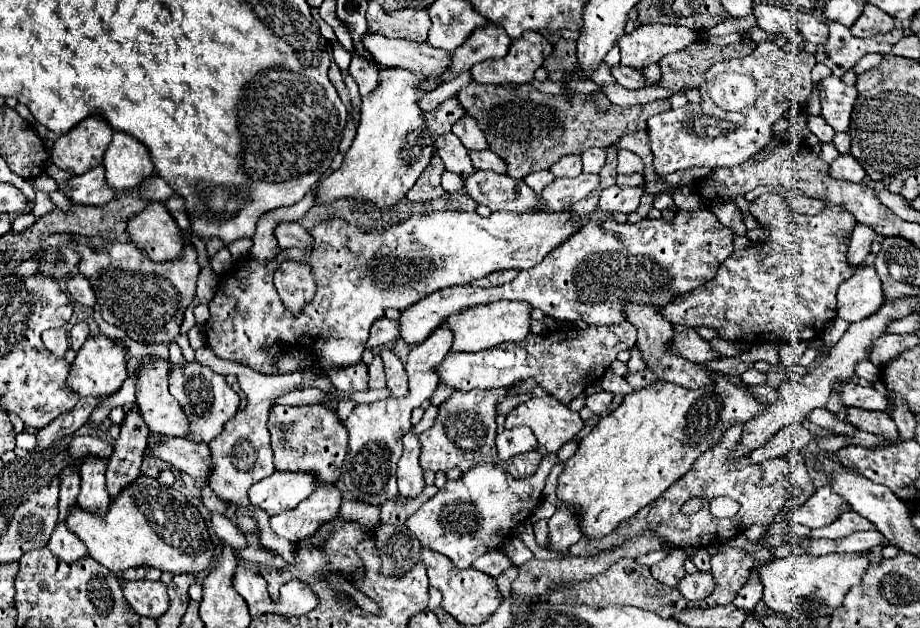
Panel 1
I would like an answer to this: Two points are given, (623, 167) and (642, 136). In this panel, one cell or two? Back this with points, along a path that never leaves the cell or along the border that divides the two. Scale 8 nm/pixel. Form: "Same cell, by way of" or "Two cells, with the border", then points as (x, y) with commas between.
Two cells, with the border (619, 149), (628, 149), (634, 152), (634, 154), (637, 154), (642, 159), (646, 172)

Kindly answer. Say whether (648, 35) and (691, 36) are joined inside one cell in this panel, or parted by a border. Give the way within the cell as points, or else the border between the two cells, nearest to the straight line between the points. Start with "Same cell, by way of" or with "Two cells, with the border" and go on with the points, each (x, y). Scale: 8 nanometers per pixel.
Same cell, by way of (671, 35)

